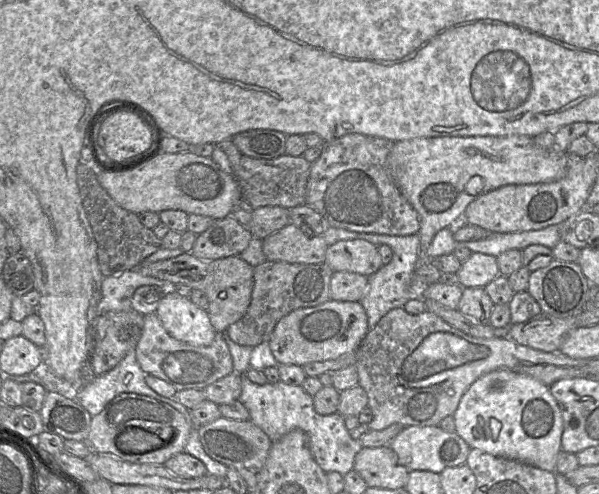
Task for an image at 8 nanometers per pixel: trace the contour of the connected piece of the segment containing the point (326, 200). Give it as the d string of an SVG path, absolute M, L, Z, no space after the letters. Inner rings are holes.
M351 133L325 141L321 155L311 163L305 204L327 219L331 227L356 232L405 236L419 232L418 213L403 196L387 170L387 157L394 142L381 137Z

